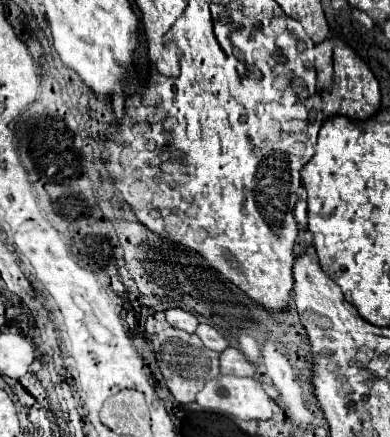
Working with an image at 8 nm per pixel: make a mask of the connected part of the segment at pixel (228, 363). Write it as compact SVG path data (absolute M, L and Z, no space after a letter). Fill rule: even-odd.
M227 347L221 353L221 375L237 375L237 377L253 377L257 367L247 361L247 357L233 347Z

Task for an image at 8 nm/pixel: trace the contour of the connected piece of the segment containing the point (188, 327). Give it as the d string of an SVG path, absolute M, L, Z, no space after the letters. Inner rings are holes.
M167 309L165 317L167 317L167 321L173 327L177 327L181 331L187 331L187 333L195 333L195 329L199 325L197 317L191 315L191 313L187 313L187 311L183 311L183 309Z

